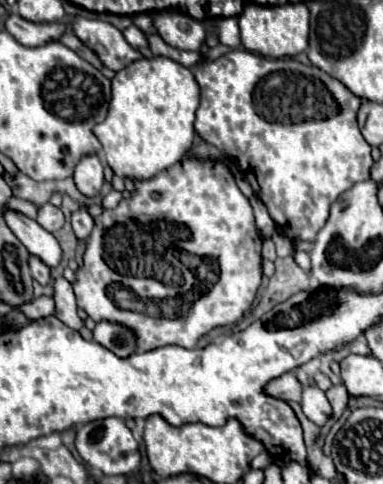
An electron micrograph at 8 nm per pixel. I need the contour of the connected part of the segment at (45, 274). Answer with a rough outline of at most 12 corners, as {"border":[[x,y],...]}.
{"border":[[35,255],[29,257],[31,275],[41,285],[51,281],[49,267]]}

